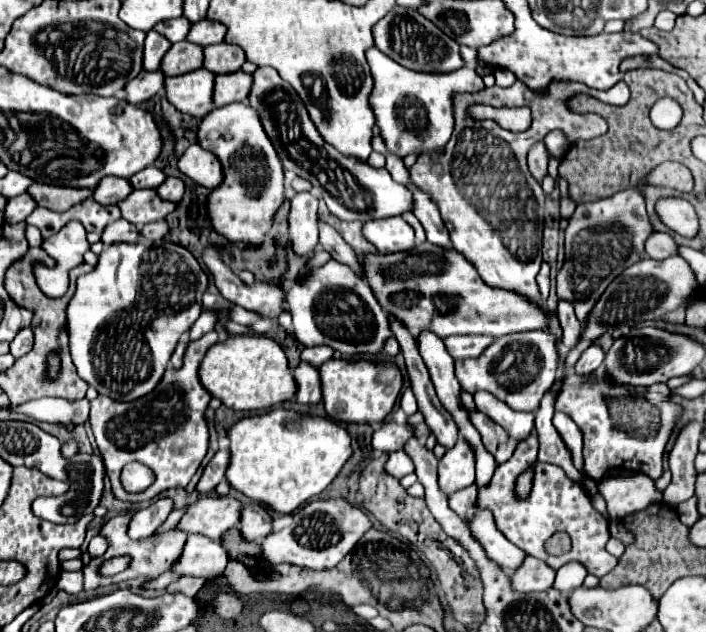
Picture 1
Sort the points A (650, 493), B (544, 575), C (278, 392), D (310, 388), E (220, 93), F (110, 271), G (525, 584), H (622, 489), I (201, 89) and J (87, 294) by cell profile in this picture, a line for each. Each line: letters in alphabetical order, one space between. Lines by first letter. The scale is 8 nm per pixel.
A H
B G
C
D
E
F J
I

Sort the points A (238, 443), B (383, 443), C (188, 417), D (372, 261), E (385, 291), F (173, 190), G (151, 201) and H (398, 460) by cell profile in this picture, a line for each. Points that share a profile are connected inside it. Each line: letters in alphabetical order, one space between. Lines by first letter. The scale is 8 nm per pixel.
A
B
C
D E
F
G
H

